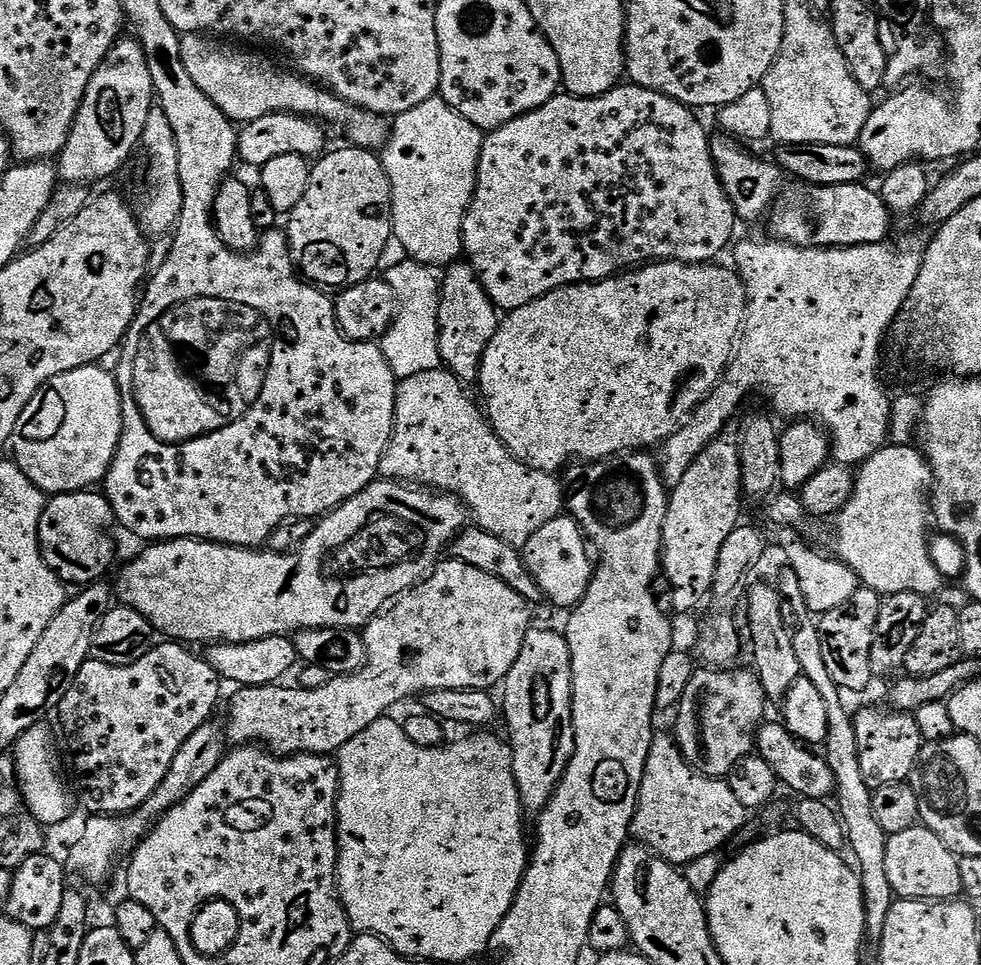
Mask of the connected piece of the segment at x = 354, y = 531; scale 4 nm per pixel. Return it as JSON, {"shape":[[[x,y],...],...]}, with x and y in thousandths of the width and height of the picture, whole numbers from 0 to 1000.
{"shape":[[[384,495],[378,502],[374,502],[364,514],[357,516],[351,522],[347,522],[339,531],[333,532],[319,546],[317,553],[296,572],[240,568],[233,564],[219,564],[217,560],[169,560],[152,563],[148,567],[151,569],[144,576],[137,577],[123,591],[122,598],[116,601],[116,618],[125,629],[141,632],[141,636],[145,636],[145,640],[149,640],[149,645],[153,645],[164,660],[175,665],[187,665],[192,669],[259,665],[276,659],[294,659],[295,657],[307,655],[309,651],[357,651],[367,653],[370,652],[372,647],[376,647],[381,639],[392,633],[398,624],[411,618],[417,609],[423,609],[444,590],[445,584],[450,583],[451,577],[458,571],[461,561],[465,559],[465,554],[473,550],[478,539],[478,532],[466,514],[450,512],[443,508],[429,508],[427,505],[417,504],[412,499]]]}

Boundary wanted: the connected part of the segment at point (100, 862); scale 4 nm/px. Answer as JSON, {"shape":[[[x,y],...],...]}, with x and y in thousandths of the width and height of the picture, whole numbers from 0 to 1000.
{"shape":[[[220,748],[208,750],[190,769],[186,769],[186,777],[181,777],[181,785],[173,790],[173,798],[169,806],[165,806],[165,815],[145,836],[139,840],[130,842],[128,846],[95,846],[89,847],[90,851],[86,854],[86,859],[82,862],[82,867],[73,875],[73,880],[69,883],[67,895],[70,901],[73,899],[86,912],[91,912],[94,916],[102,916],[110,908],[110,903],[114,899],[114,890],[121,883],[129,884],[138,880],[140,874],[147,869],[153,861],[153,852],[158,852],[171,841],[178,833],[183,833],[193,823],[199,819],[228,787],[230,782],[230,759],[227,753],[224,754]]]}

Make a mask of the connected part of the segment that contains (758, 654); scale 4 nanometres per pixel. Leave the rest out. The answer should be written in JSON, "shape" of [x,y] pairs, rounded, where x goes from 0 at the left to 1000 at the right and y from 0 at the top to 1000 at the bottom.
{"shape":[[[768,604],[760,613],[760,630],[762,626],[762,655],[767,658],[767,684],[769,695],[777,707],[777,715],[783,720],[784,726],[798,726],[799,720],[809,711],[817,701],[812,679],[809,678],[809,665],[805,647],[799,644],[801,626],[794,612],[785,604]]]}

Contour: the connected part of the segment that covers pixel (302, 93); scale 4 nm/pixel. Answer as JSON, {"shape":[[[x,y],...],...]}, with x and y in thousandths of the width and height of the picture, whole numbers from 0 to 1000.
{"shape":[[[188,35],[183,39],[186,68],[190,68],[194,81],[198,81],[202,93],[206,93],[206,97],[210,97],[210,102],[214,102],[214,106],[218,106],[218,110],[222,110],[222,114],[226,114],[226,118],[233,120],[242,130],[254,128],[256,124],[262,124],[280,116],[295,116],[298,120],[313,120],[334,131],[344,128],[355,140],[354,148],[364,153],[387,155],[396,148],[398,128],[392,121],[355,108],[349,101],[341,99],[333,91],[327,91],[325,87],[301,74],[288,75],[287,72],[280,70],[271,59],[264,58],[261,54],[236,54],[232,46],[235,45],[225,44],[223,40],[213,39],[208,35]]]}

